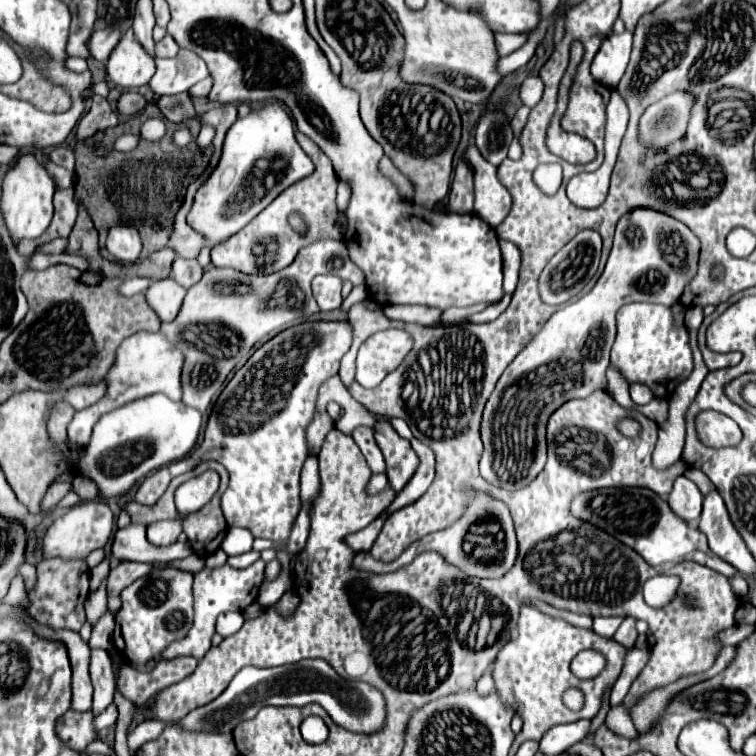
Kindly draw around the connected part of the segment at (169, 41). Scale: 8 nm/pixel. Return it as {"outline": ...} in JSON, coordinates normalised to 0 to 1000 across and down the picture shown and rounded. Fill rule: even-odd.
{"outline":[[[220,46],[206,57],[206,75],[233,75],[235,65],[238,62],[233,60],[233,54],[225,46]]]}

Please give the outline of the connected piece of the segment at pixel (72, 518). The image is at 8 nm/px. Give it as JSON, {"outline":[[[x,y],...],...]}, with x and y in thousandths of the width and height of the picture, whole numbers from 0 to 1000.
{"outline":[[[114,663],[93,671],[82,684],[77,684],[61,702],[56,713],[56,734],[85,737],[85,739],[114,739],[124,726],[132,726],[143,718],[151,700],[151,681],[146,671],[135,663]]]}

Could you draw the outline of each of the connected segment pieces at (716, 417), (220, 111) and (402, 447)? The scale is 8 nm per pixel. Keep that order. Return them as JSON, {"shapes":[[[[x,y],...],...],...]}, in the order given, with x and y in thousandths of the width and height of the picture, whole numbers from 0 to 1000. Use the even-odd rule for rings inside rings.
{"shapes":[[[[926,544],[921,549],[921,573],[934,591],[971,591],[981,583],[979,565],[960,549],[947,544]]],[[[286,139],[283,144],[267,149],[267,165],[278,165],[278,168],[286,171],[283,189],[280,189],[283,200],[280,200],[280,210],[278,210],[275,221],[283,221],[288,216],[296,179],[307,168],[310,160],[312,160],[312,139]]],[[[500,554],[495,562],[497,586],[511,607],[511,631],[516,647],[524,652],[542,636],[545,626],[553,618],[553,604],[542,591],[542,583],[532,581],[508,554]]]]}

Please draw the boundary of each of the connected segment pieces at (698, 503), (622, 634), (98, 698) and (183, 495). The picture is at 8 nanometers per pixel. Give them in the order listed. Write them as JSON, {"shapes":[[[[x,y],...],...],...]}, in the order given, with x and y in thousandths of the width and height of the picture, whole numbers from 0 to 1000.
{"shapes":[[[[894,631],[892,647],[884,657],[884,668],[889,668],[889,676],[899,687],[918,692],[929,676],[929,652],[913,634]]],[[[825,819],[820,832],[812,840],[812,845],[825,856],[839,856],[841,843],[844,843],[844,835],[841,835],[841,821],[839,819]]],[[[122,858],[119,896],[124,906],[124,935],[122,943],[132,946],[148,927],[153,917],[153,896],[146,880],[146,869],[138,858]]],[[[272,623],[246,639],[241,639],[235,647],[233,647],[233,673],[238,679],[254,679],[254,676],[262,676],[265,671],[270,671],[280,655],[288,649],[288,626],[286,623]]]]}

